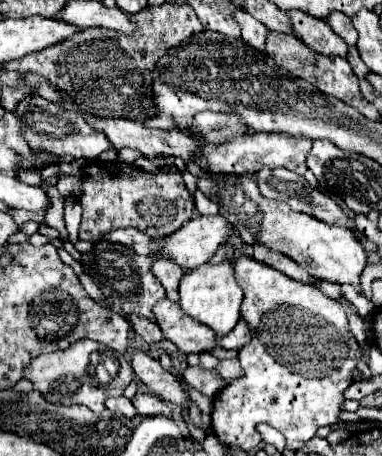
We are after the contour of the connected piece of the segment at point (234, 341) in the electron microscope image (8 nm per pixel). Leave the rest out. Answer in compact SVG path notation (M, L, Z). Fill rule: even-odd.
M240 320L236 326L234 326L234 330L230 330L228 334L220 334L218 336L218 346L222 346L222 348L236 348L236 350L240 350L244 344L248 344L250 342L250 328L246 326L246 322L244 320Z

